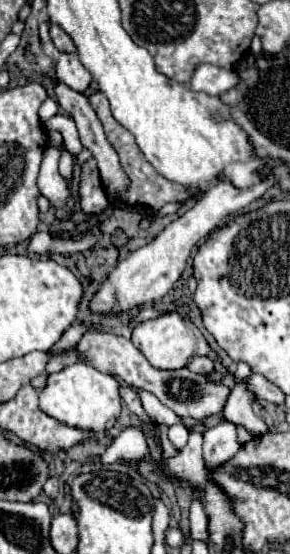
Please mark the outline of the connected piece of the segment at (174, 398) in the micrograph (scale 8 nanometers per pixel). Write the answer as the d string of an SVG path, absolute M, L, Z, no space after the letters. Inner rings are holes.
M85 332L83 338L73 348L83 362L93 366L95 370L111 376L119 376L127 386L135 390L147 390L159 398L159 402L167 408L171 408L181 418L195 418L205 420L209 416L215 416L223 410L229 388L219 382L209 382L203 374L195 374L189 368L179 370L159 370L147 362L147 358L131 344L129 338L109 334L109 332Z

